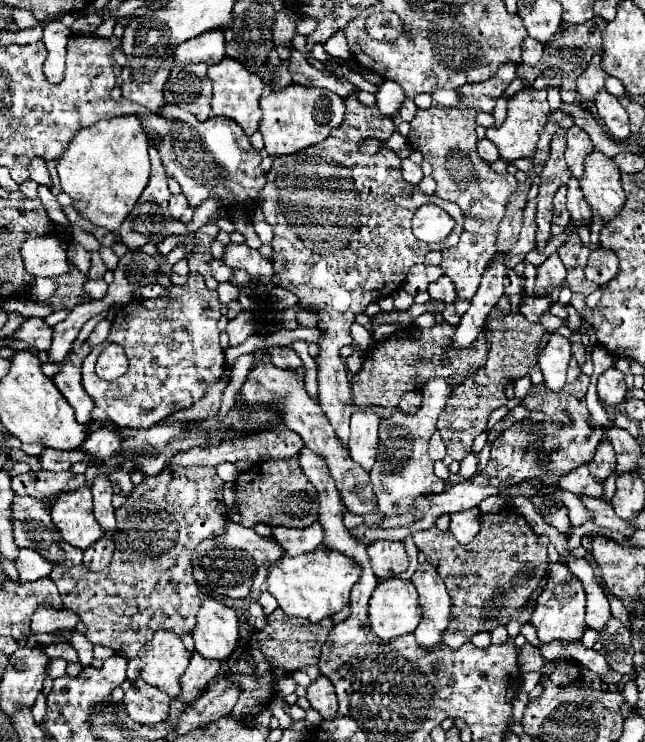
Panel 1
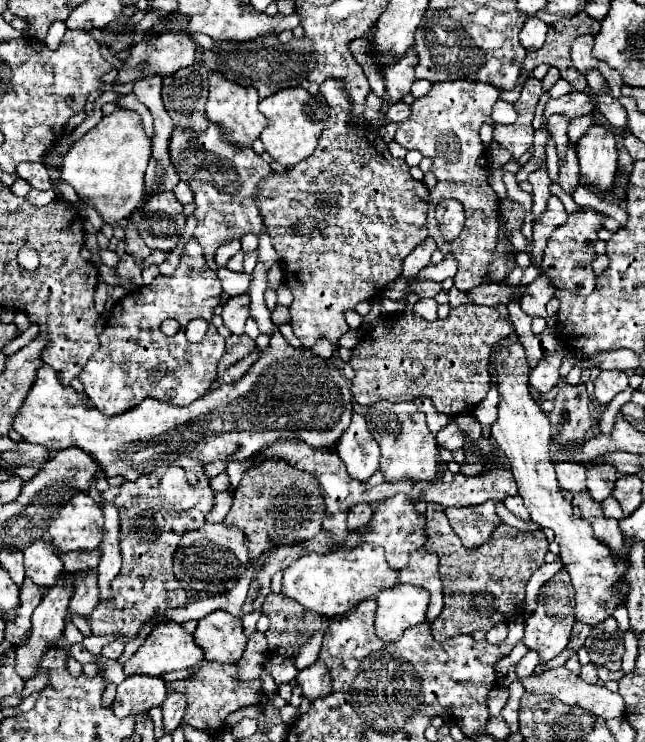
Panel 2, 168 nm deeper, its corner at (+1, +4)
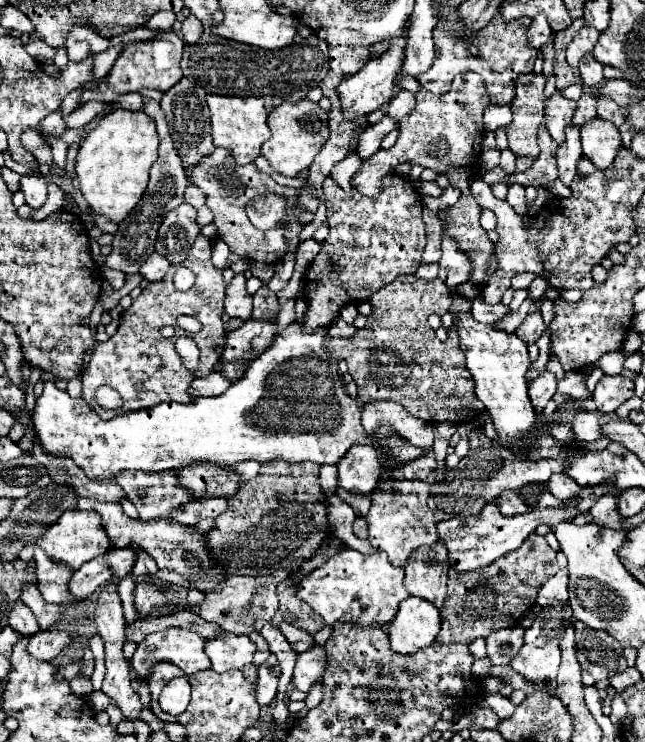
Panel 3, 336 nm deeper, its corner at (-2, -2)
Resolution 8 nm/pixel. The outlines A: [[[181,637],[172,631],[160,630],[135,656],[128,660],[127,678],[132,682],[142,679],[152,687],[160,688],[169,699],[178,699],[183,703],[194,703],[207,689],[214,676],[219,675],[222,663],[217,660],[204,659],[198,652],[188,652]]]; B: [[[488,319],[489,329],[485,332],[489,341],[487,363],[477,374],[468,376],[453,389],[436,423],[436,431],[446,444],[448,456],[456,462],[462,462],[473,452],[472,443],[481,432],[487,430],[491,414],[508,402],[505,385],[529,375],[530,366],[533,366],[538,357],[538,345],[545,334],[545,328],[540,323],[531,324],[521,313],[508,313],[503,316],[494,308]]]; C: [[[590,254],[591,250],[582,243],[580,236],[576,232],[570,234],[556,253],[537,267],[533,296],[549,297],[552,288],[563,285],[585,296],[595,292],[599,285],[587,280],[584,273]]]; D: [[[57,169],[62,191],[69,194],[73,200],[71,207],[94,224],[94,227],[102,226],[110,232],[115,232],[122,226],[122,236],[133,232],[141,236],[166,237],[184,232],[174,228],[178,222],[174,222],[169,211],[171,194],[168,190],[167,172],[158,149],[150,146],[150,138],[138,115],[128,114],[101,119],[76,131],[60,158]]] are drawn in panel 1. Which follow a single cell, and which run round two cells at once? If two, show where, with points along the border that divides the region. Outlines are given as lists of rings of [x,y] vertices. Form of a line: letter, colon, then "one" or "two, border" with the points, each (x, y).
A: two, border (192, 653), (188, 665), (179, 677), (179, 694), (176, 698)
B: one
C: two, border (556, 252), (565, 268), (564, 284)
D: two, border (149, 145), (147, 153), (150, 168), (147, 184), (129, 214), (121, 222), (121, 225)

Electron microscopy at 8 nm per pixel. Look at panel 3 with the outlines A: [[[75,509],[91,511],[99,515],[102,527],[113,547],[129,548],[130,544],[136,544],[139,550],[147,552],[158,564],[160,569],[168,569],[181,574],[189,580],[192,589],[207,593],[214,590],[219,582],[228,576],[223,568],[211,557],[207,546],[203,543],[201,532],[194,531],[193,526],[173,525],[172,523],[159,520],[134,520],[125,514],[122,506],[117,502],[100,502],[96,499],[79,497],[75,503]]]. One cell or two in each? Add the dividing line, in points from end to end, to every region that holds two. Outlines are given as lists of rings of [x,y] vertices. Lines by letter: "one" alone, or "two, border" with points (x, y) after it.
A: one

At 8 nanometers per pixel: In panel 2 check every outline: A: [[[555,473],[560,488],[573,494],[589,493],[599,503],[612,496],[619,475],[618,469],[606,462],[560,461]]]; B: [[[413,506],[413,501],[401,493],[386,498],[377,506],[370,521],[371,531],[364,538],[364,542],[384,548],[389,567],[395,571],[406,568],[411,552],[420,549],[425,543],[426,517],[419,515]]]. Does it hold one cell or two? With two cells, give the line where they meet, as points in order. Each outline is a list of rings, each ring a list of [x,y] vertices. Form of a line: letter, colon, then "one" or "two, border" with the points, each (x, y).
A: two, border (586, 464), (585, 485), (588, 492)
B: one

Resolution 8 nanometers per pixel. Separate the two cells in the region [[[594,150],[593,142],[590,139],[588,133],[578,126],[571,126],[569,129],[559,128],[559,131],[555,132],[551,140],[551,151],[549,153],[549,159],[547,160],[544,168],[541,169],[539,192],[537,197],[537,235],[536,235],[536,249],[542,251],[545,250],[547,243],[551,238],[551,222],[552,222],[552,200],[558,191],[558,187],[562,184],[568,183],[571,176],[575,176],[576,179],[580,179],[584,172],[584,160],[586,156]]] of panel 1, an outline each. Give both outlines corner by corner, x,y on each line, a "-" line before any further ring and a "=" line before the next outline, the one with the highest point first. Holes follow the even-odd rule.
571,126
566,132
567,148
565,153
565,161
569,166
569,171
580,179
584,172
584,160
586,156
594,150
593,142
588,133
578,126
=
559,128
551,140
551,151
549,159
544,168
541,169
539,192
537,197
537,235
536,249
545,250
547,243
551,238
552,222
552,200
558,191
558,187
568,183
573,174
569,171
569,166
565,161
567,148
567,129

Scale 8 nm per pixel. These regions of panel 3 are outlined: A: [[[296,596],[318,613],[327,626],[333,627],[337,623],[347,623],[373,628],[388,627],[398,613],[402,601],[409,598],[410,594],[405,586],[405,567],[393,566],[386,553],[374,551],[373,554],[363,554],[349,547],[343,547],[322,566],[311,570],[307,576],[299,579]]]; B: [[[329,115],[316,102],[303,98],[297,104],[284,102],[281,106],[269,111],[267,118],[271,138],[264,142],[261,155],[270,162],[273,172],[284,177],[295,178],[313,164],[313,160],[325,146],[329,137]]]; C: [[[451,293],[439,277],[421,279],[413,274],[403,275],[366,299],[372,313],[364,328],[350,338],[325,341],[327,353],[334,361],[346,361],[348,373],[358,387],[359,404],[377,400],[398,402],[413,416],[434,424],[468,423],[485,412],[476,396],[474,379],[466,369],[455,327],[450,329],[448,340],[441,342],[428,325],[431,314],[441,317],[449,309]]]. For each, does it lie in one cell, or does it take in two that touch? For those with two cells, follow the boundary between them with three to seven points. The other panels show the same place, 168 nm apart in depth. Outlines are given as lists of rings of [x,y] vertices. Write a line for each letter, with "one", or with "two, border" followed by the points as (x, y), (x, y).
A: one
B: one
C: one

